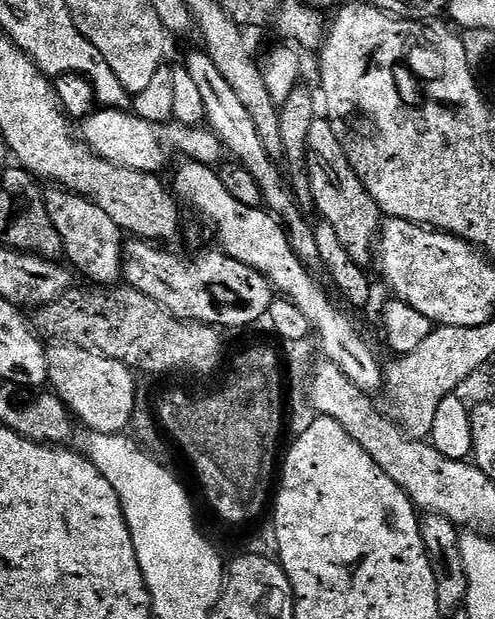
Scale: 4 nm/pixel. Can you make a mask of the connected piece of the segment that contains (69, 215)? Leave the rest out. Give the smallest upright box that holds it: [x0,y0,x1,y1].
[43,186,125,284]

